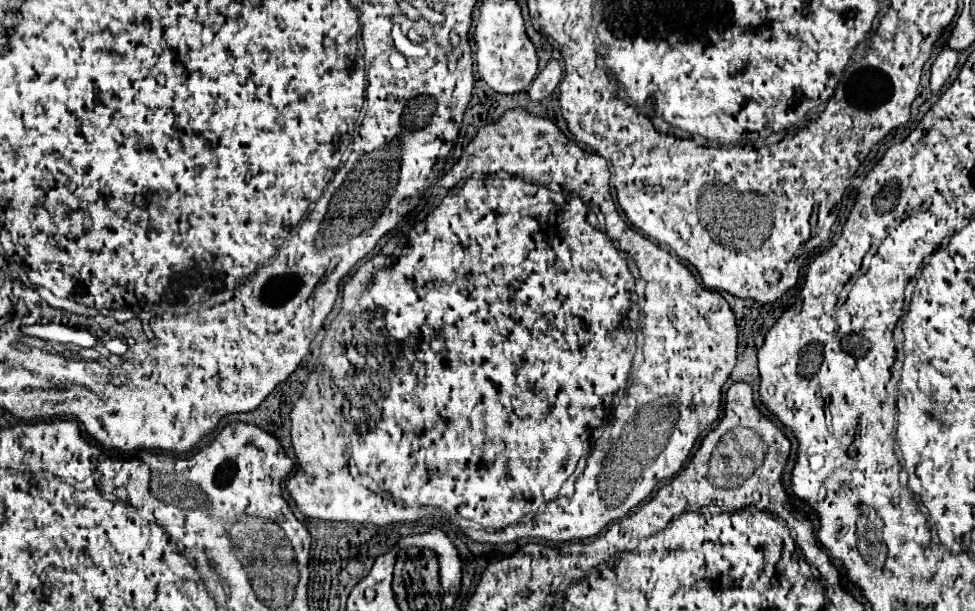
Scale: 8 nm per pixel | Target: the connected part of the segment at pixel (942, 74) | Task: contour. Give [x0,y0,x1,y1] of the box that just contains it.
[930,44,958,92]

